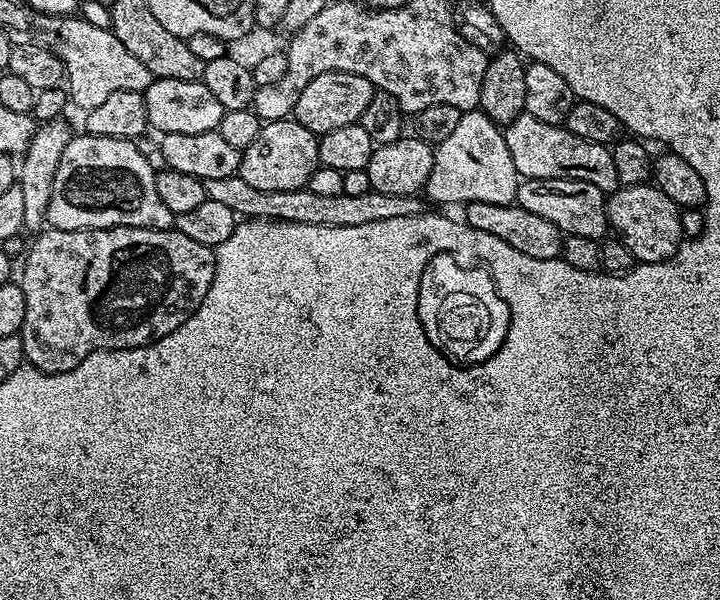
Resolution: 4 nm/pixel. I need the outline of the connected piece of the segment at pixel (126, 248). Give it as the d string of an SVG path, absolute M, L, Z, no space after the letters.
M48 226L37 236L40 237L33 244L27 245L24 269L18 272L20 289L26 294L26 322L22 322L19 336L25 348L25 361L43 372L74 370L74 366L98 350L137 348L166 338L166 334L178 330L186 318L196 313L202 298L206 298L206 290L210 290L210 282L214 282L215 251L175 230L58 230Z

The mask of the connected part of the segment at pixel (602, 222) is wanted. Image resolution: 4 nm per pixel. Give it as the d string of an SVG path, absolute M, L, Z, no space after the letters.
M521 179L516 185L514 200L522 206L522 210L530 210L530 214L539 214L554 222L554 226L558 226L558 230L565 236L582 234L582 238L603 241L609 235L606 194L590 182Z

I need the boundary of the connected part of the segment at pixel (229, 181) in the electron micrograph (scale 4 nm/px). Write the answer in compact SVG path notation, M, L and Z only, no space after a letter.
M237 174L230 178L210 178L204 181L204 189L208 199L214 202L222 202L230 210L236 212L237 217L251 218L253 220L285 220L286 222L298 222L306 226L366 226L366 222L382 222L385 218L406 218L418 216L425 211L425 201L419 195L410 194L382 194L370 191L366 194L314 194L309 188L298 190L258 190L255 186L249 186L242 182Z

